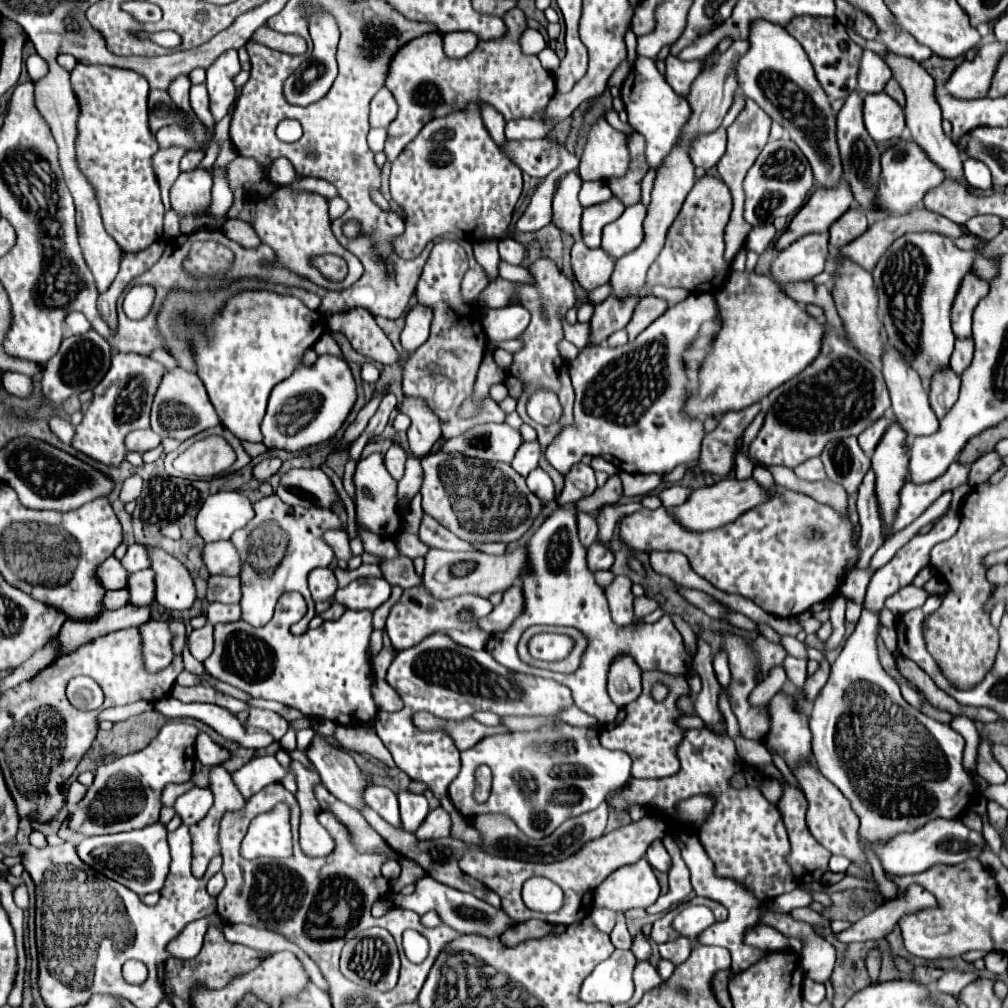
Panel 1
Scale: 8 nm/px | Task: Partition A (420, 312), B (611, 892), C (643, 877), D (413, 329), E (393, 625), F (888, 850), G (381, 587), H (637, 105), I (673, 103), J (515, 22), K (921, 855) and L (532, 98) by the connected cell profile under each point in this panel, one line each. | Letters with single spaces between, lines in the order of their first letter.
A D
B C
E
F K
G
H I
J L

